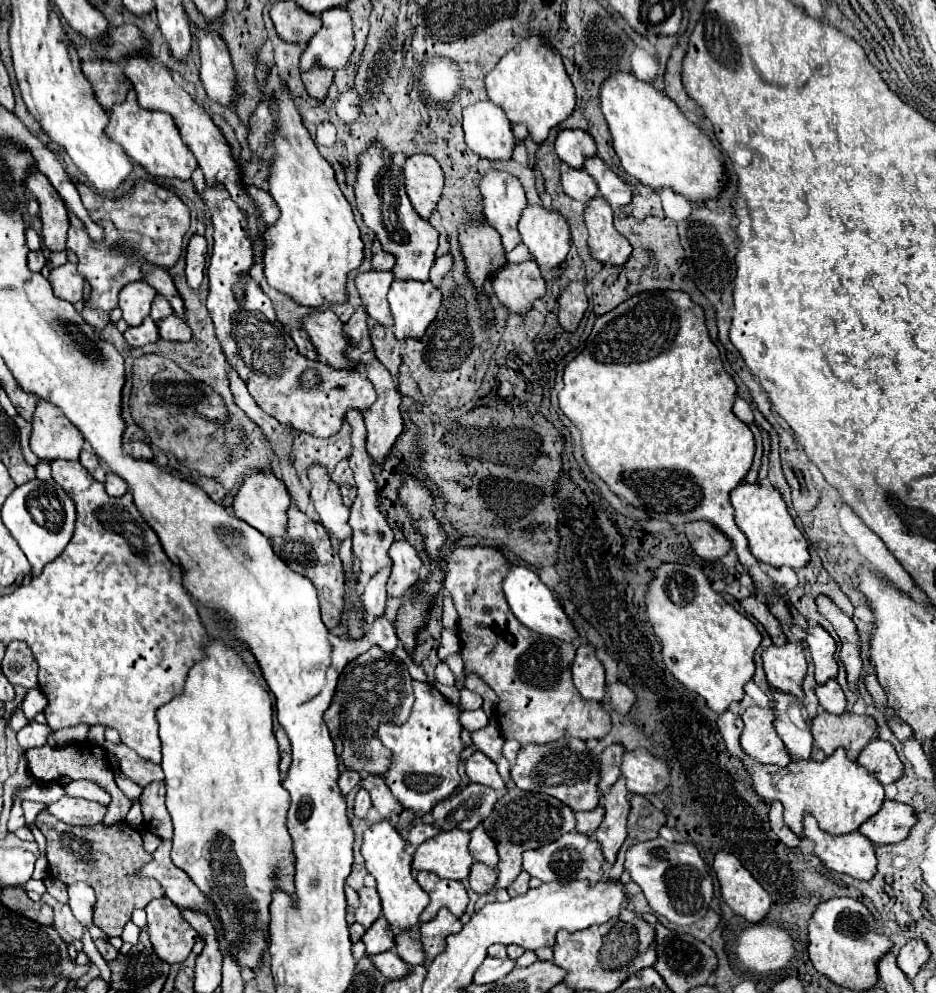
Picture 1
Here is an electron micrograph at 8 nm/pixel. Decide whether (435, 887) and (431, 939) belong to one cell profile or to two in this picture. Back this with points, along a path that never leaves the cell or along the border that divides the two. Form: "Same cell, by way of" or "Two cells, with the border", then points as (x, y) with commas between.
Two cells, with the border (419, 925), (425, 924), (426, 922), (430, 922), (430, 920), (433, 920), (442, 908), (447, 908), (454, 916), (456, 916), (456, 918), (460, 919)

